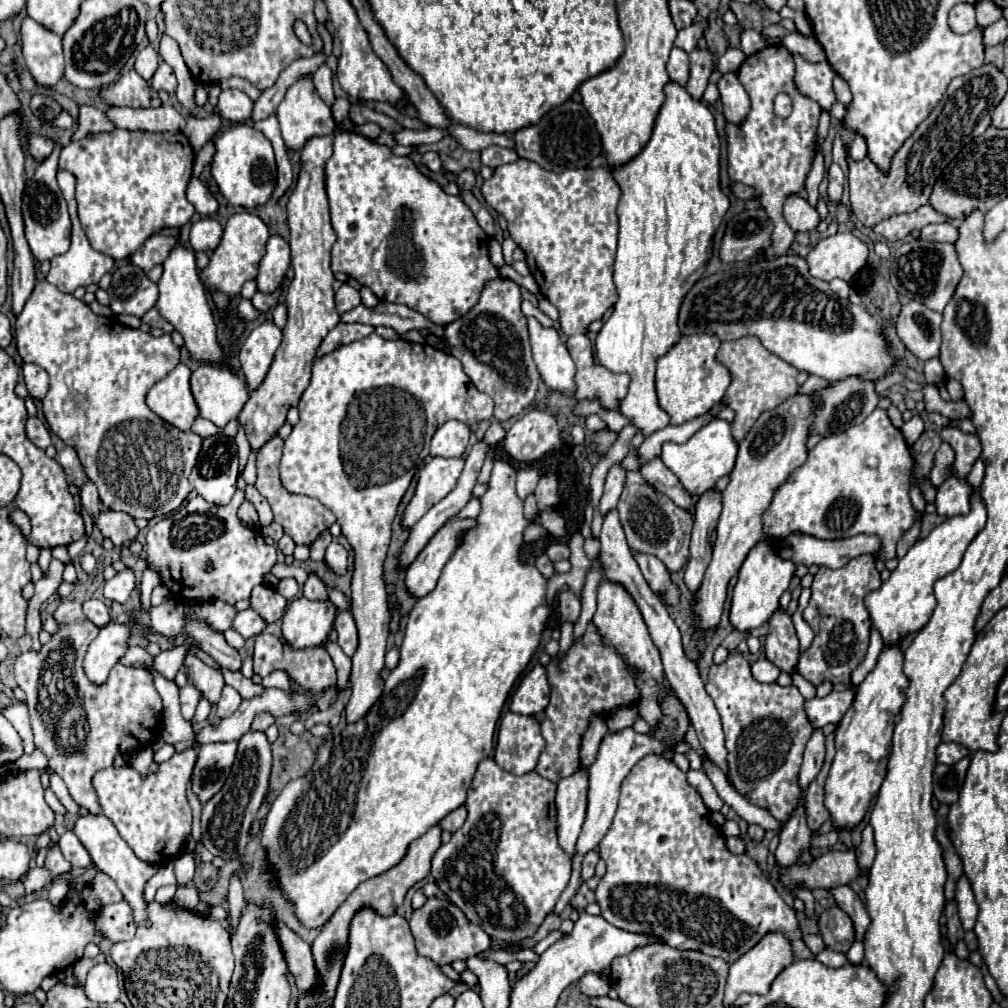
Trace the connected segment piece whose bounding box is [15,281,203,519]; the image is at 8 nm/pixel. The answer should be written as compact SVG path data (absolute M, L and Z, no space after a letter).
M37 281L29 301L17 315L15 345L25 363L35 363L47 371L51 387L43 399L45 419L51 431L77 451L85 475L97 485L107 509L125 511L135 519L153 519L175 511L183 503L193 489L187 477L197 461L203 439L197 433L185 433L161 421L145 403L145 393L181 361L179 347L171 341L171 335L153 337L147 331L119 323L115 317L95 315L81 299L61 293L47 281Z

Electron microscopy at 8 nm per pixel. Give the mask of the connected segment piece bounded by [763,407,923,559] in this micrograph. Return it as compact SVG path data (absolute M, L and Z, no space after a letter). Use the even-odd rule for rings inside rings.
M875 409L861 425L855 425L839 435L821 439L811 451L807 461L791 473L791 477L777 489L773 503L763 515L765 535L787 537L793 531L813 535L817 539L843 539L859 533L879 535L883 539L881 559L895 557L895 545L909 531L923 513L919 513L909 499L909 479L911 479L911 455L903 439L903 433L891 423L885 409Z

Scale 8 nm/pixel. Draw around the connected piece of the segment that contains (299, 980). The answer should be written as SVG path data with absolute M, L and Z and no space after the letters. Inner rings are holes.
M277 921L277 935L281 941L283 953L287 957L289 973L295 977L297 989L305 995L305 993L311 993L313 989L321 987L321 979L317 977L317 965L313 961L311 947L281 921Z

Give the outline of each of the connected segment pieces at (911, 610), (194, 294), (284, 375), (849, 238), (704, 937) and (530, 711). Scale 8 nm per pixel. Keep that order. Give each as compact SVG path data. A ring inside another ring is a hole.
M975 491L971 499L971 511L967 517L949 517L945 523L935 527L927 539L917 541L907 555L899 561L899 565L891 571L889 579L883 581L883 585L865 597L865 607L871 617L873 629L877 629L883 637L885 647L897 645L901 639L915 635L919 629L927 625L931 619L931 613L935 609L935 595L933 595L933 583L951 573L959 567L963 553L967 545L973 541L973 537L985 527L987 510L981 495Z
M181 243L175 245L169 253L169 257L163 261L163 277L159 279L159 299L157 309L163 319L167 319L185 339L185 347L189 349L191 357L197 361L209 361L209 363L227 363L223 349L217 343L217 327L213 319L213 309L207 301L207 293L203 283L199 281L197 267L195 267L195 255Z
M341 129L331 135L311 137L301 149L301 171L297 185L287 203L287 223L291 229L291 267L295 277L287 289L287 325L283 329L283 341L275 353L271 369L259 389L251 391L249 401L239 413L239 423L243 425L251 447L257 451L271 435L283 425L291 405L299 403L301 393L307 389L311 379L311 365L317 347L327 337L327 333L341 321L333 301L333 281L331 271L331 247L337 241L329 221L329 201L325 193L325 161L333 155L333 139Z
M851 231L825 237L807 255L809 271L817 279L831 281L835 277L849 281L869 257L869 245Z
M647 755L625 777L619 807L609 831L599 843L599 855L607 863L607 871L595 889L597 903L601 917L619 929L649 933L649 937L661 937L673 949L701 951L711 957L721 957L729 965L759 943L767 931L783 931L795 941L797 959L815 957L801 939L795 911L785 905L753 857L747 853L735 855L727 849L721 827L711 823L711 811L673 761Z
M535 665L519 683L517 691L513 693L509 709L521 715L537 715L549 705L549 681L545 677L545 667Z

